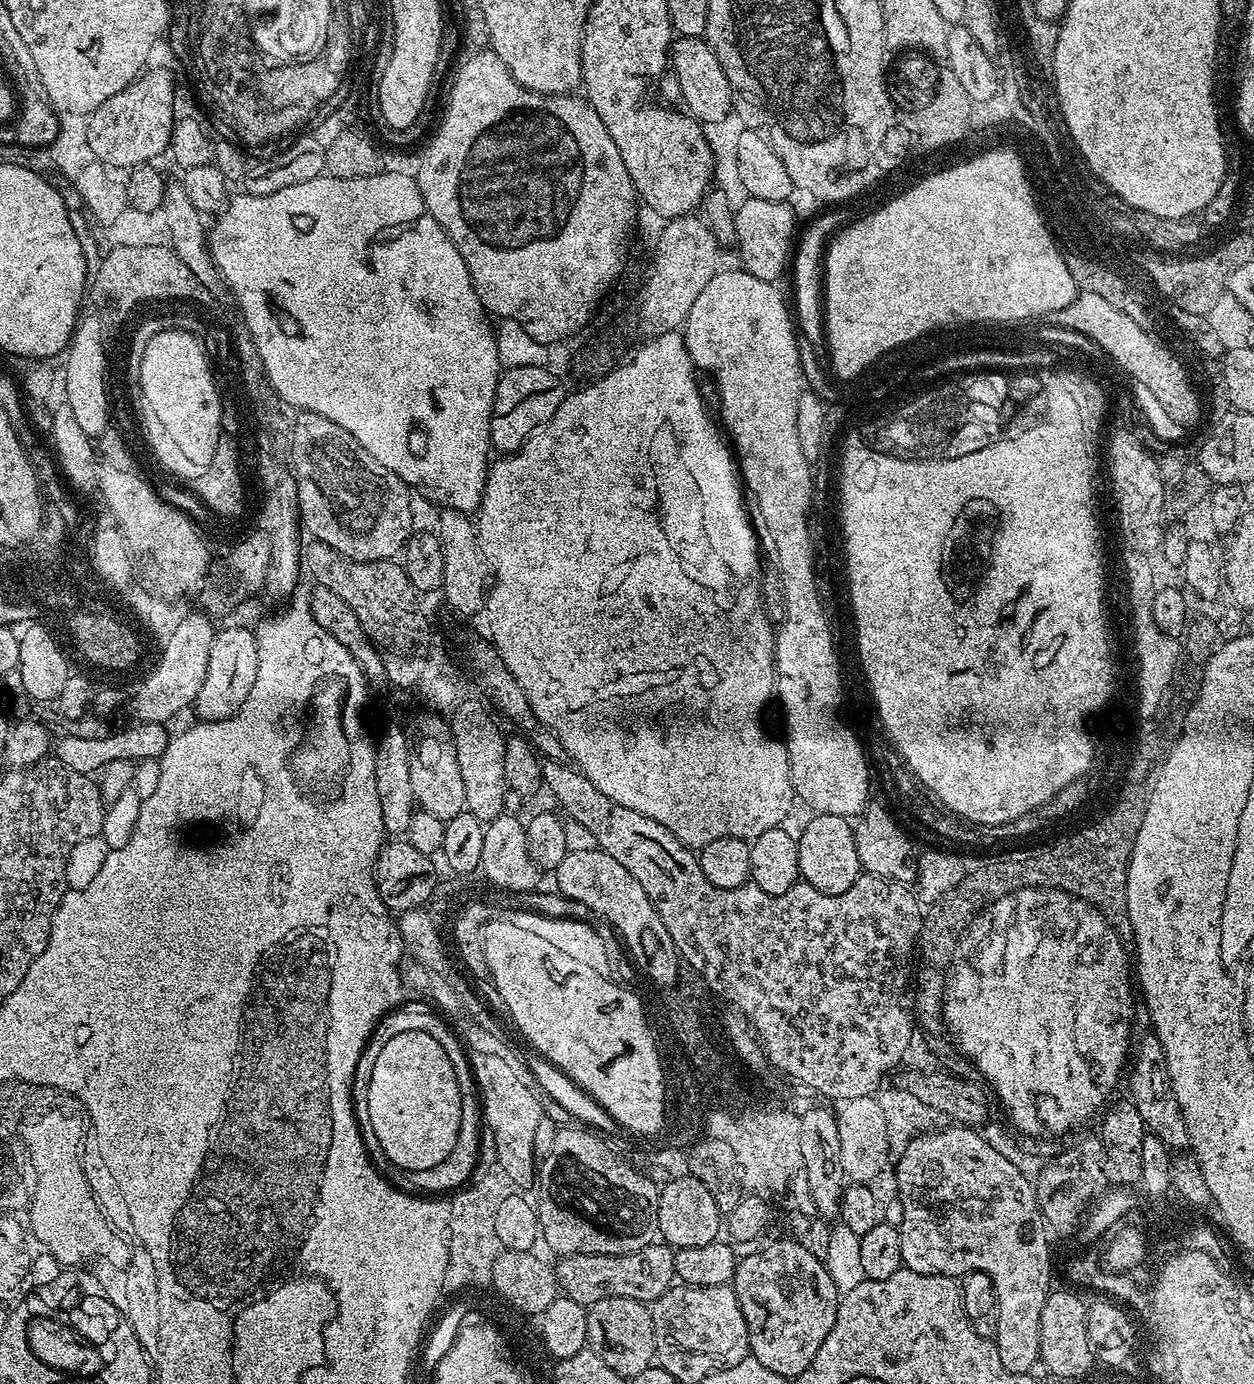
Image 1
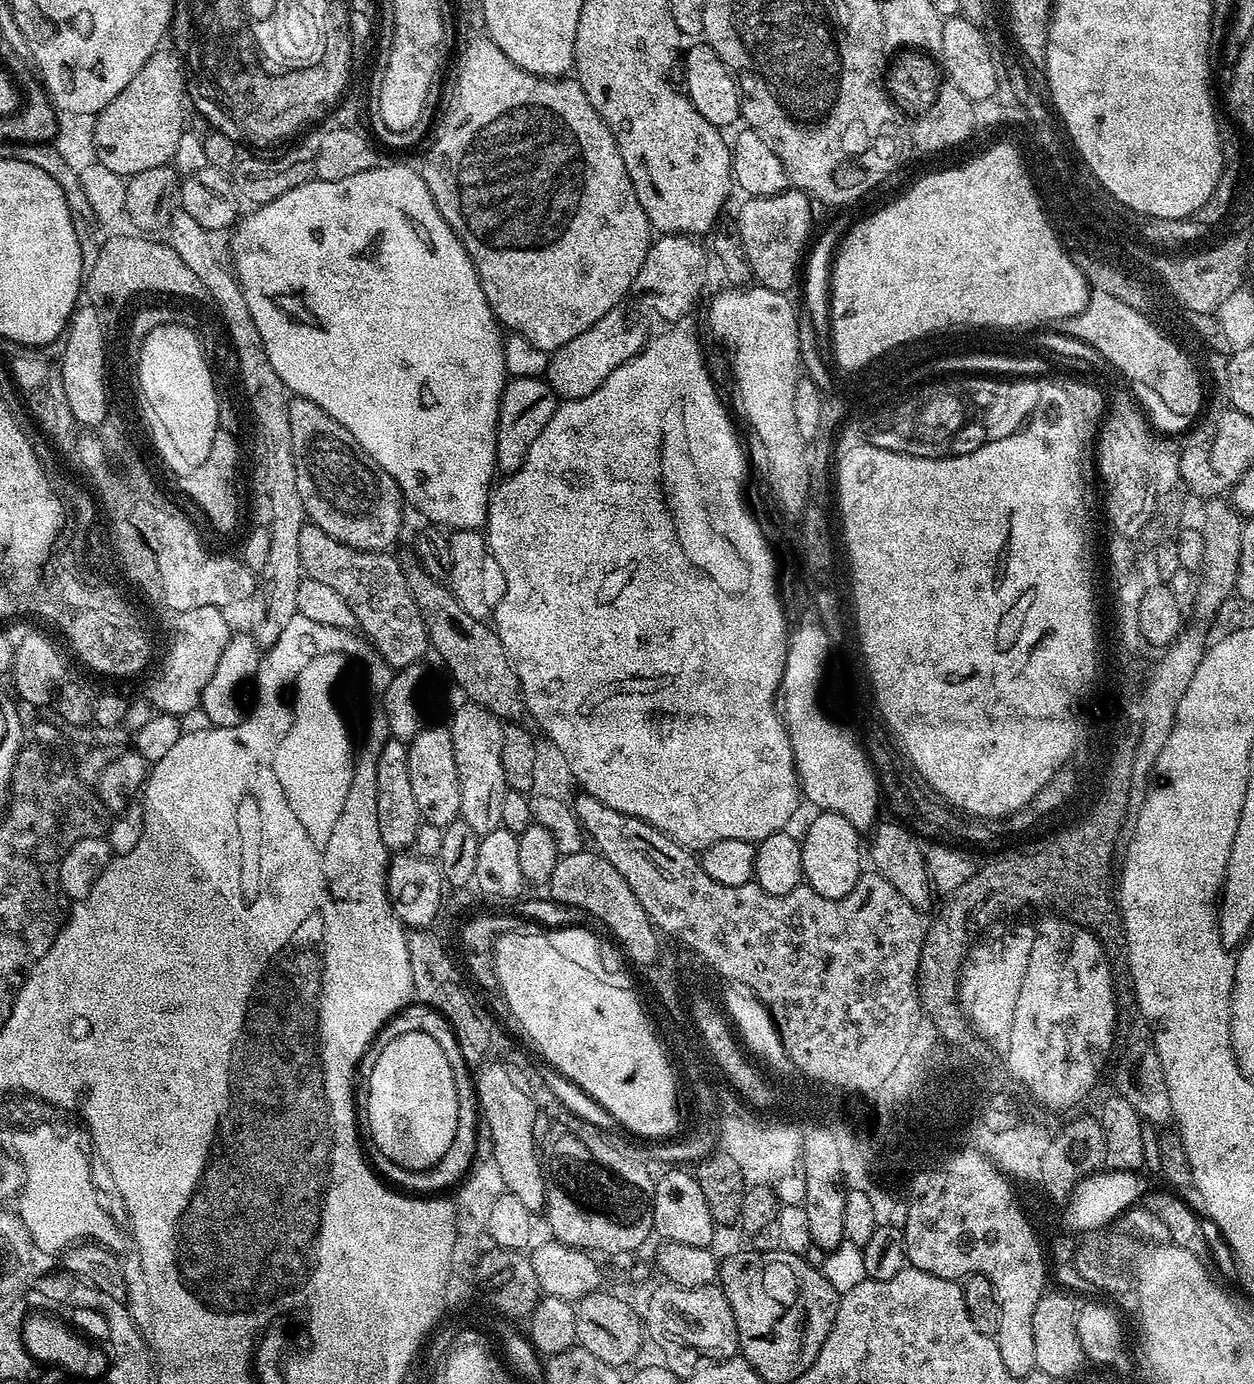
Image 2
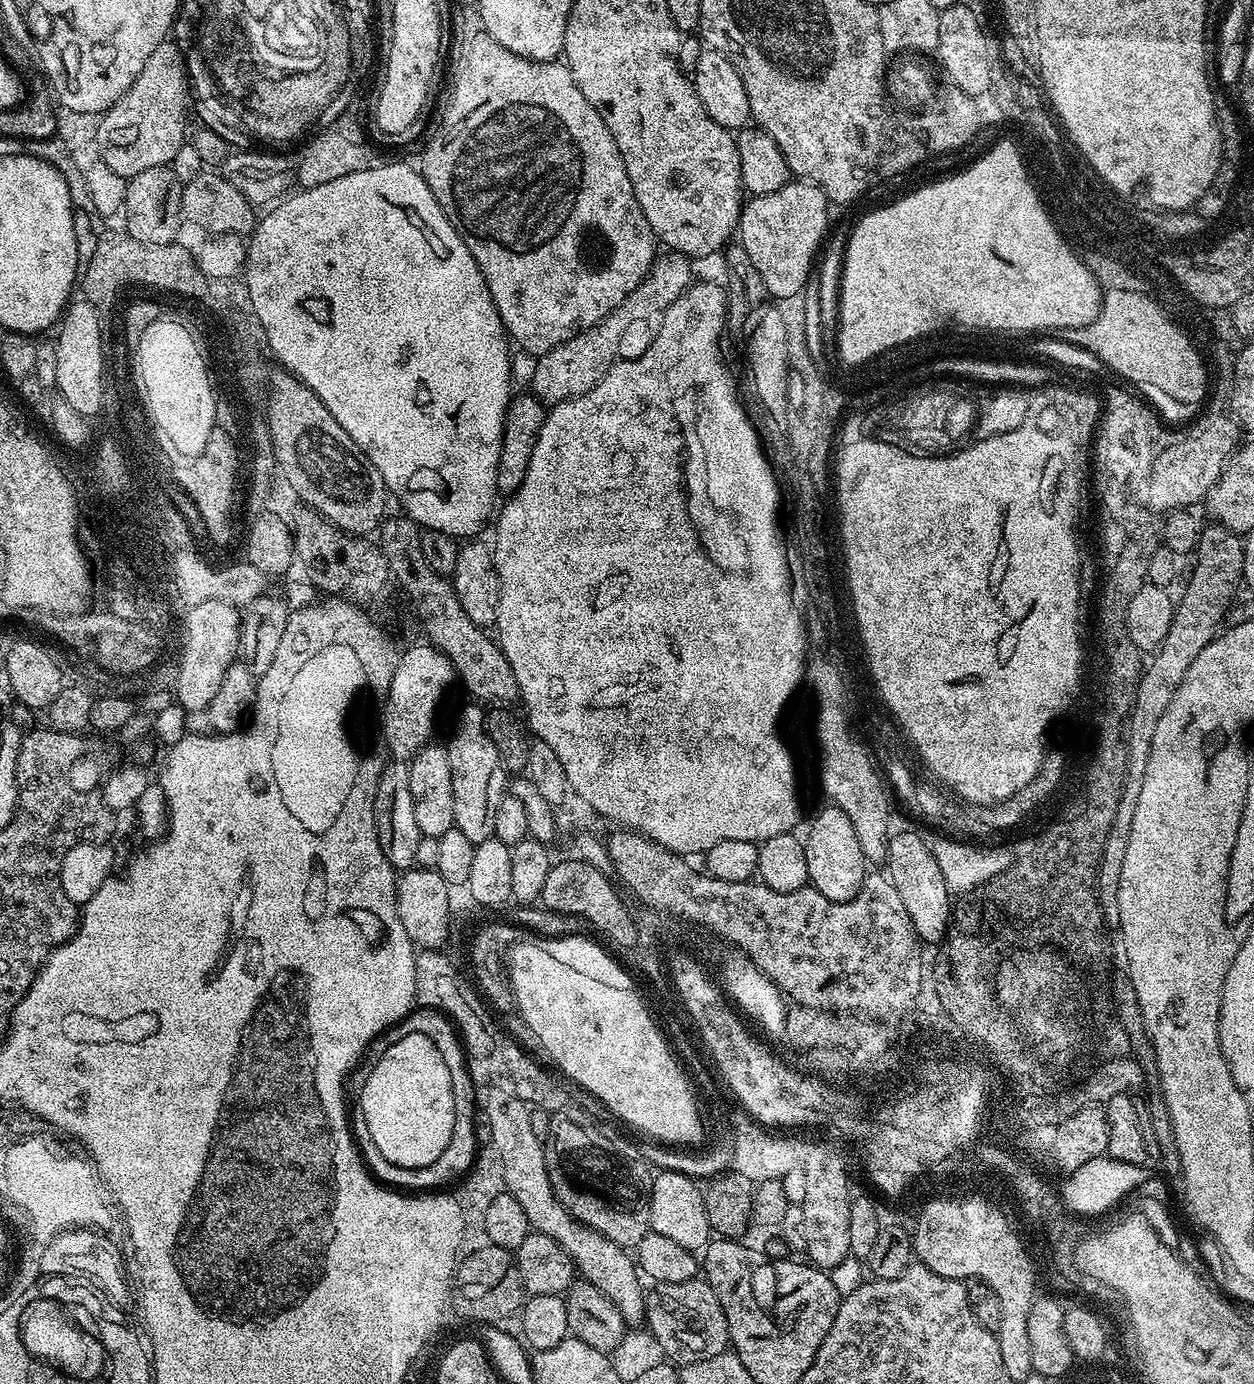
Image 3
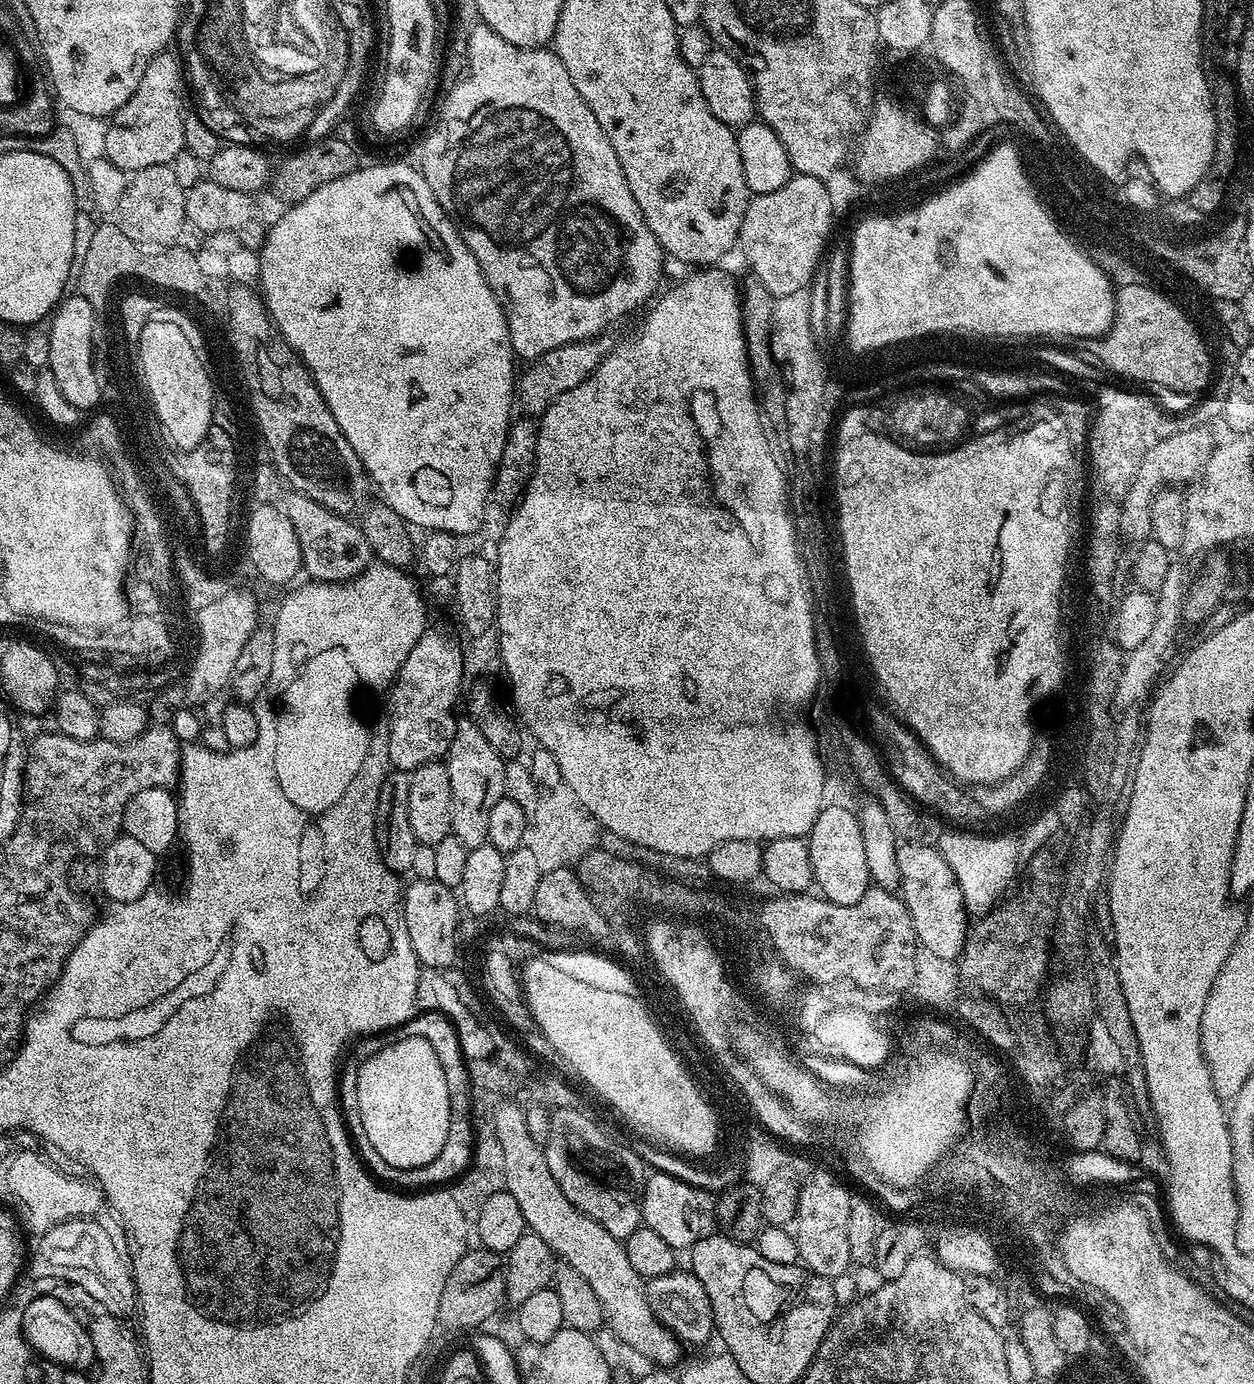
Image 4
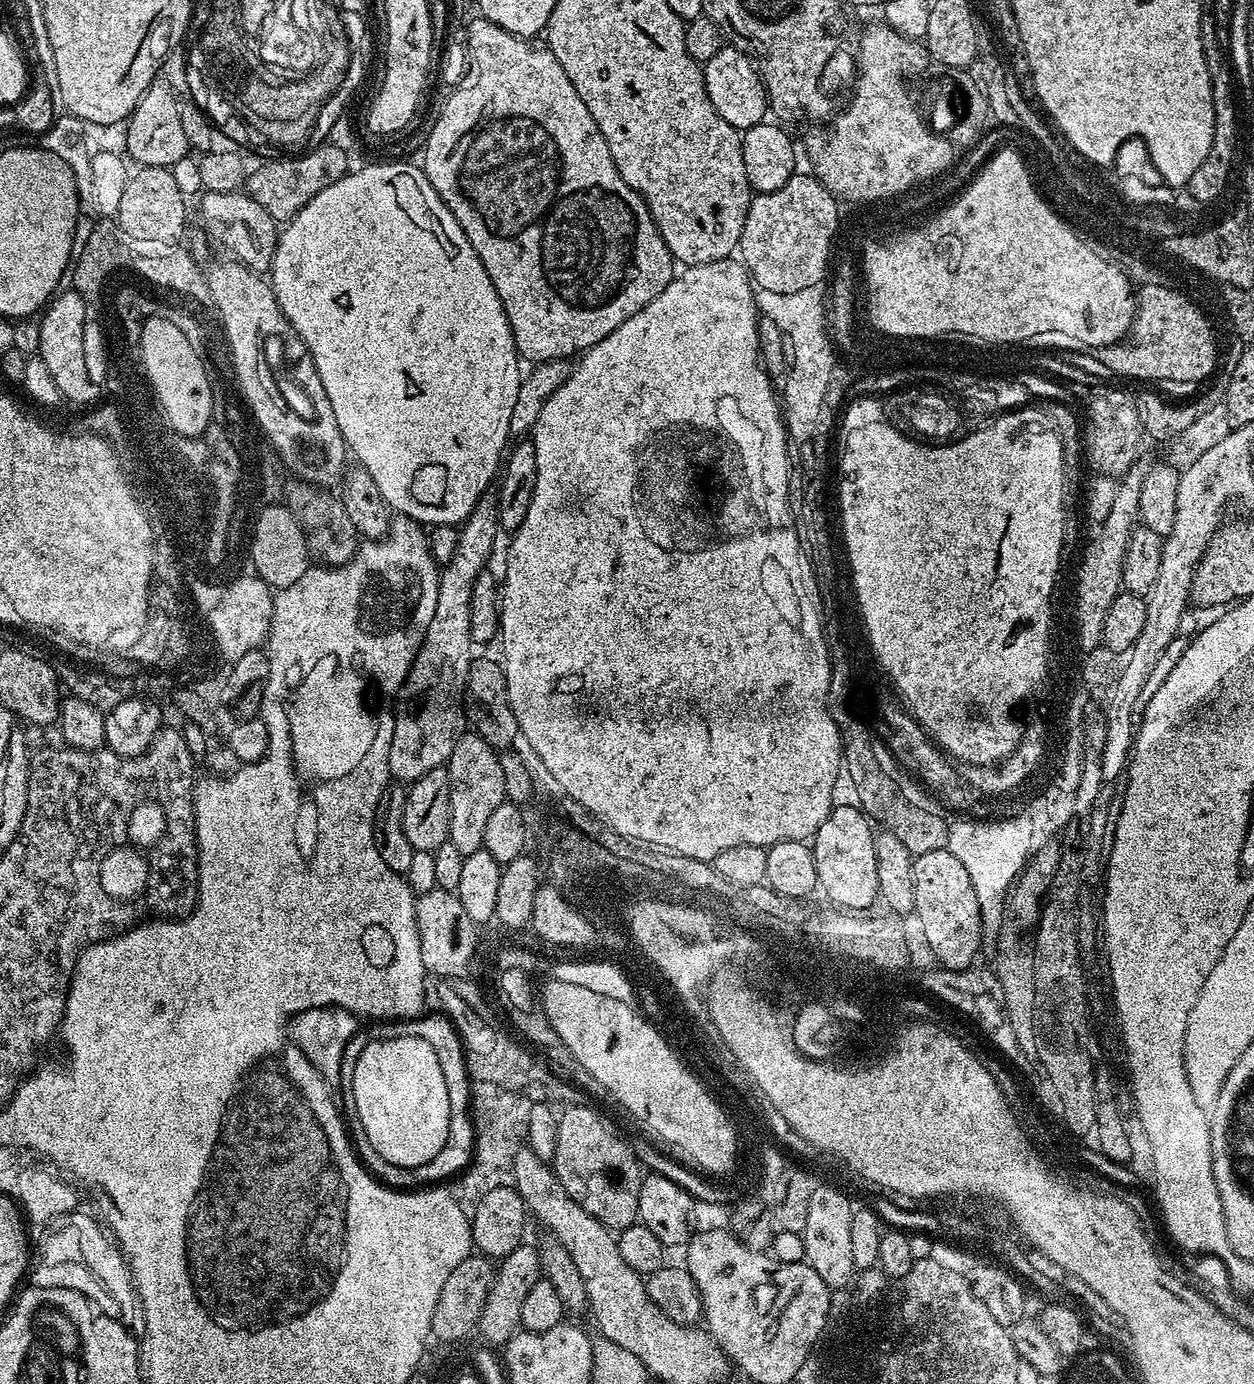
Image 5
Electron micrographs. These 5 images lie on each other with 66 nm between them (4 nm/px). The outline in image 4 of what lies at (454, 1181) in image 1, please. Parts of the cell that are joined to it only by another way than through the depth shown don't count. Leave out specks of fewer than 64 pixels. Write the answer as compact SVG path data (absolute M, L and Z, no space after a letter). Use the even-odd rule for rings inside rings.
M424 1012L415 1021L415 1024L415 1035L421 1036L424 1032L438 1032L438 1048L434 1048L434 1054L438 1054L438 1058L444 1060L442 1070L446 1070L446 1094L450 1094L450 1130L446 1134L446 1146L442 1146L438 1158L434 1158L434 1162L430 1162L425 1168L390 1166L388 1172L383 1172L379 1179L404 1190L428 1190L433 1186L445 1186L453 1183L468 1171L468 1165L472 1163L474 1145L472 1095L474 1095L474 1089L472 1080L468 1076L468 1068L462 1068L464 1060L458 1060L458 1054L462 1054L462 1046L460 1040L454 1040L456 1027L452 1025L452 1021L439 1012ZM396 1184L401 1184L401 1186Z

